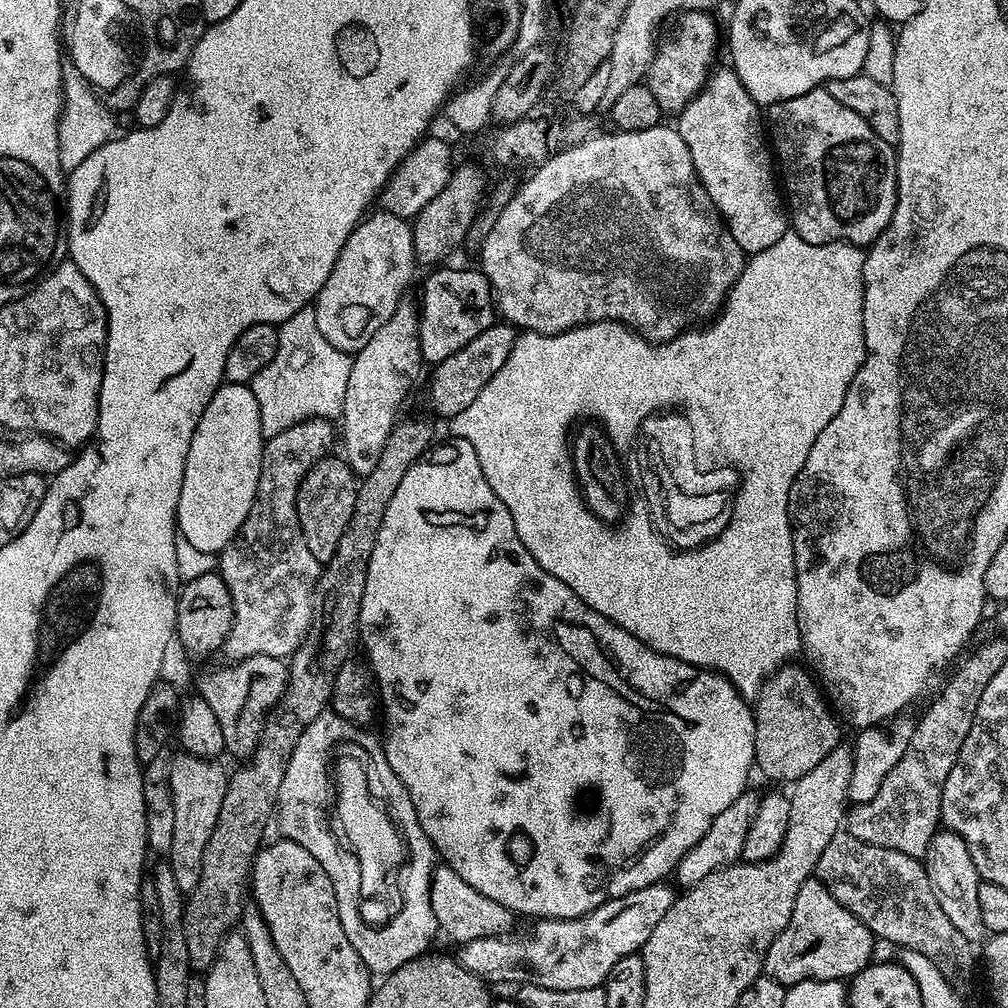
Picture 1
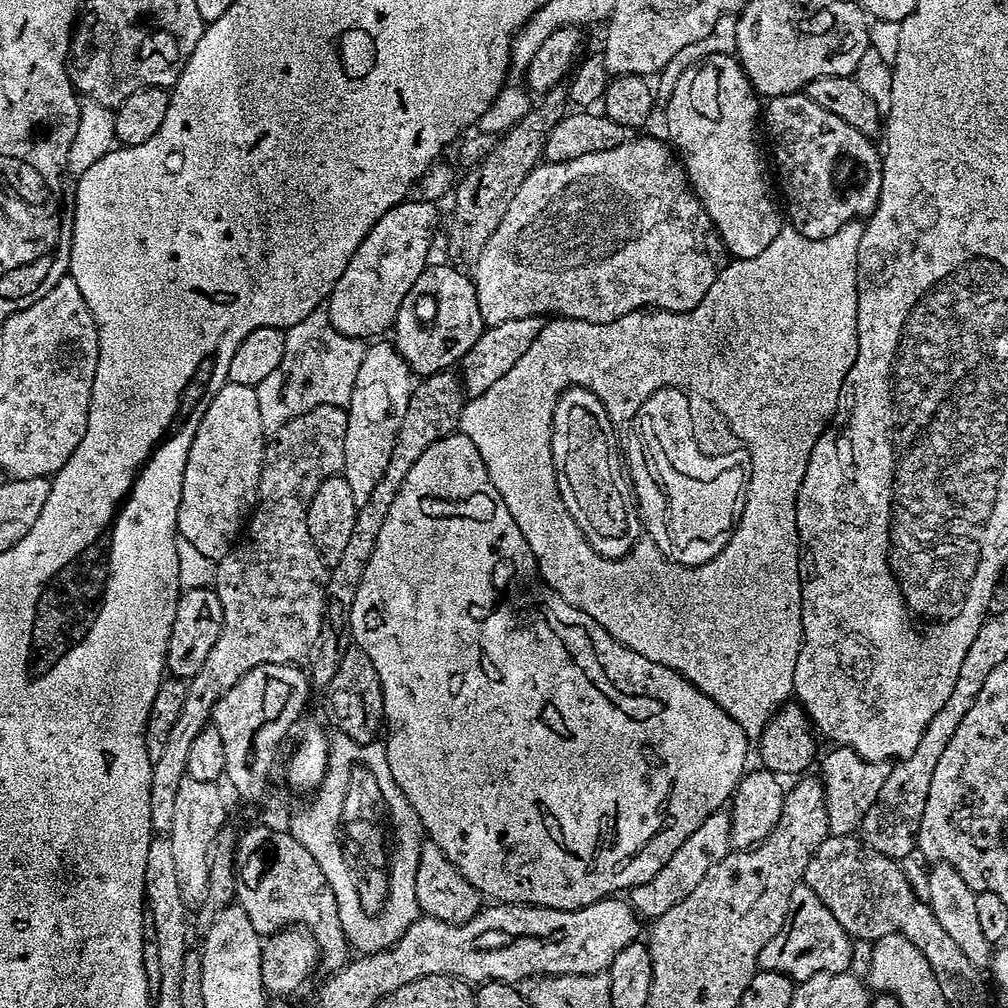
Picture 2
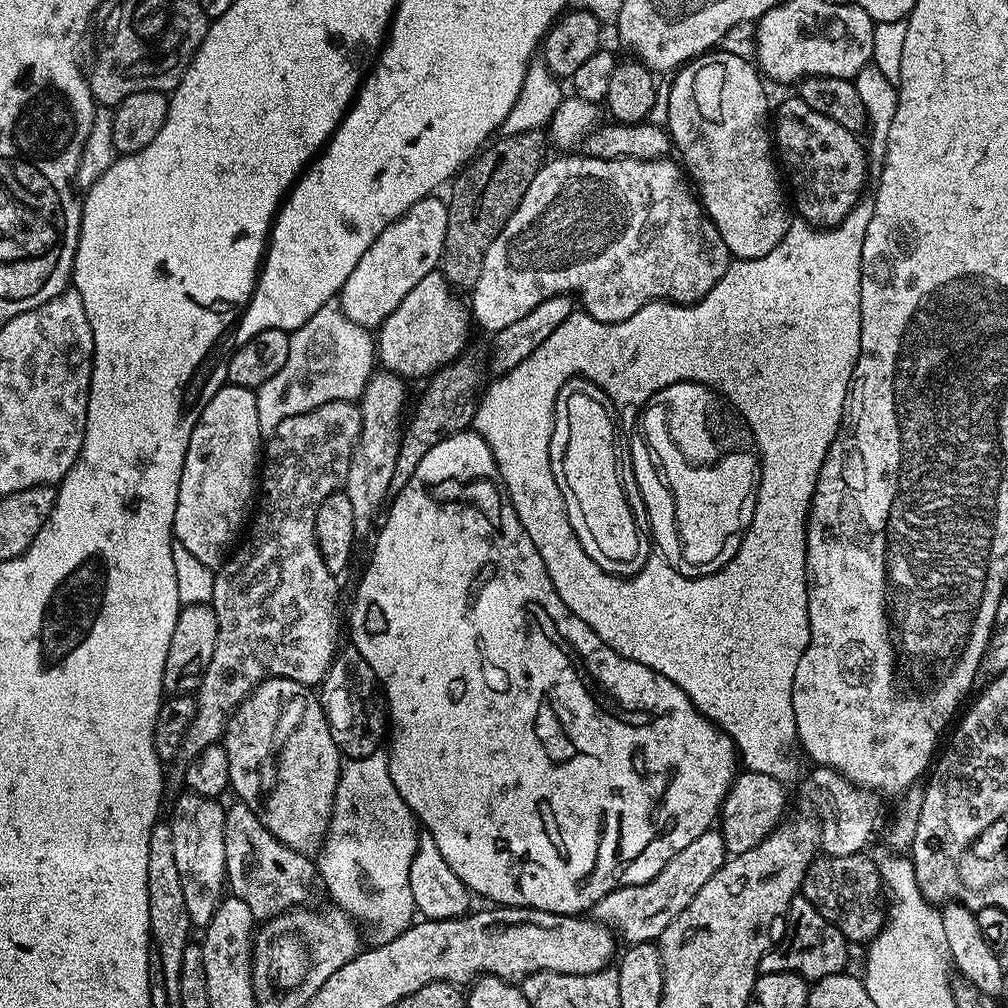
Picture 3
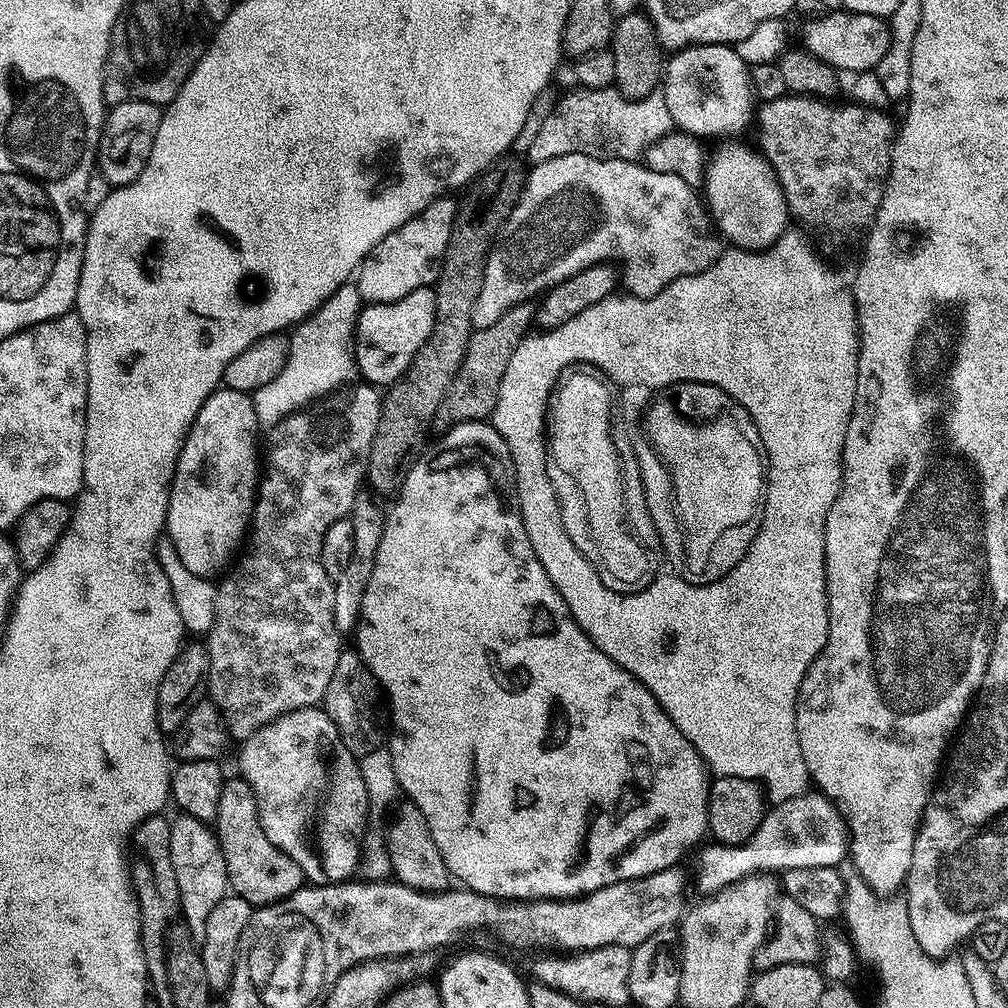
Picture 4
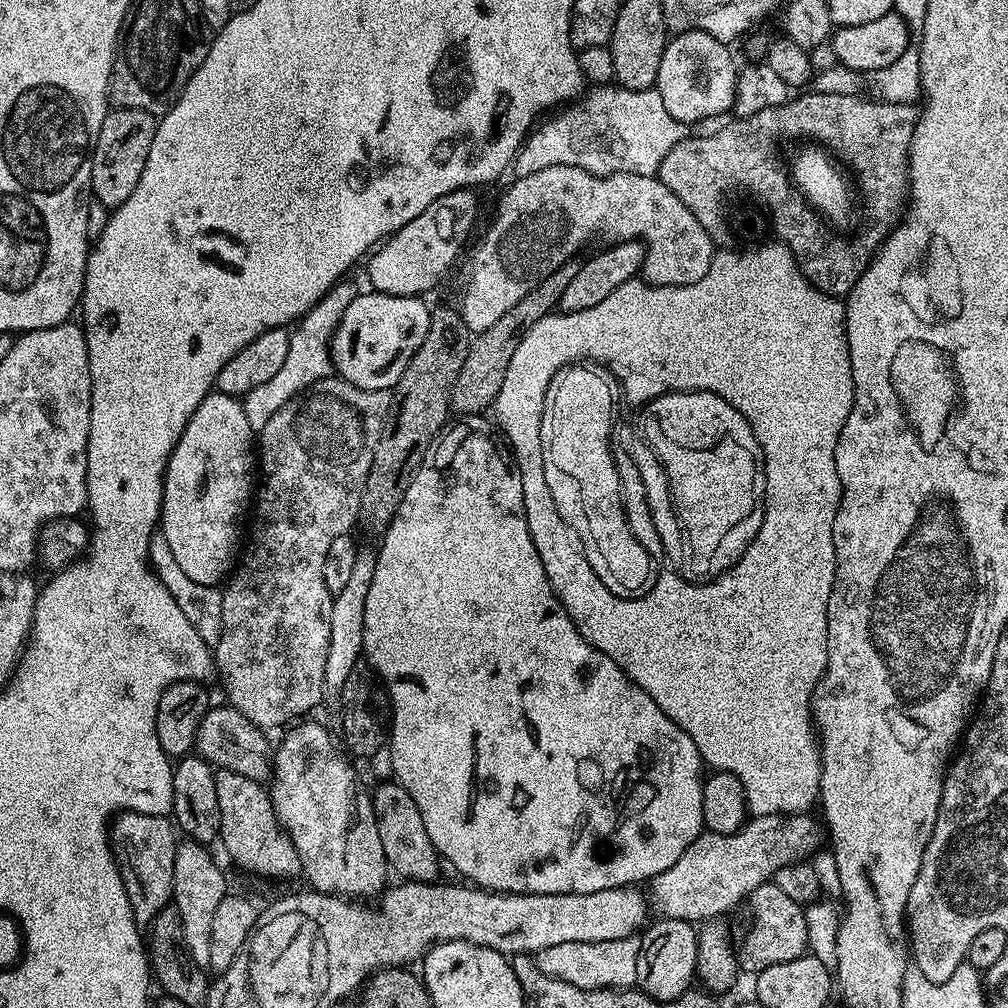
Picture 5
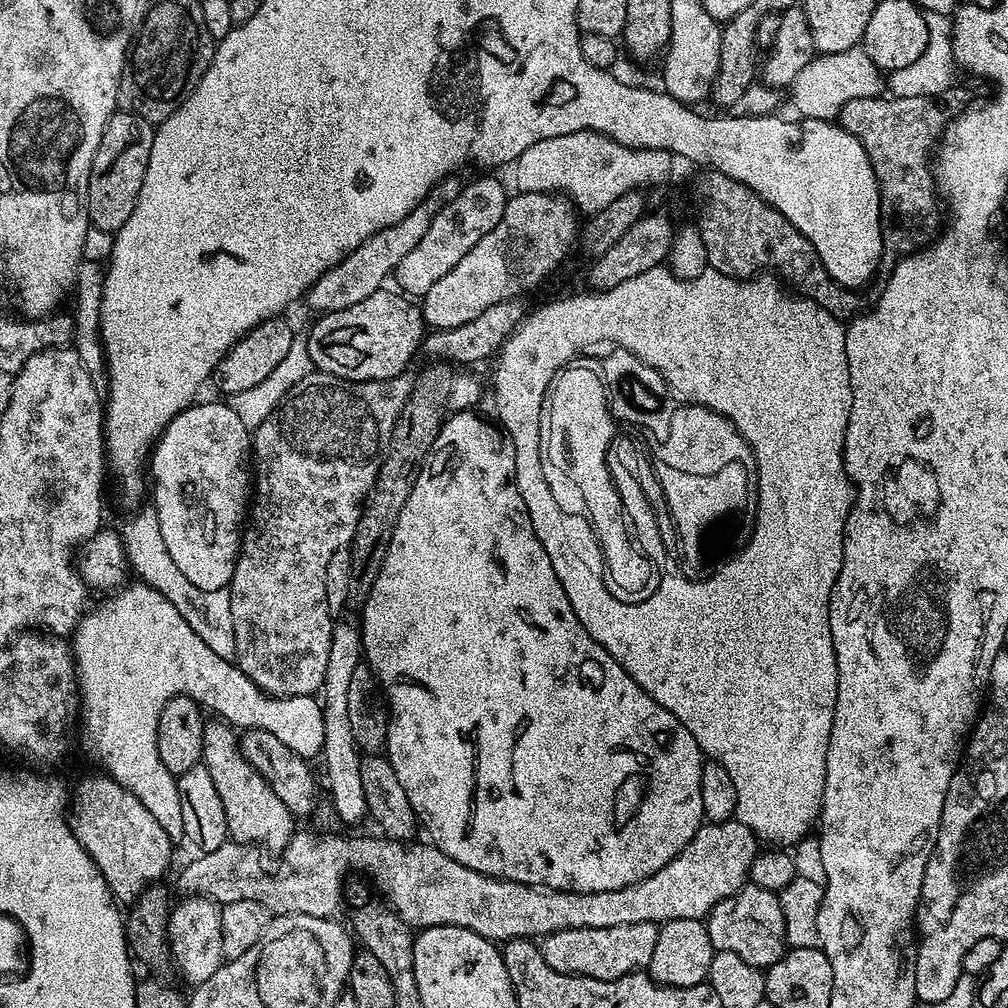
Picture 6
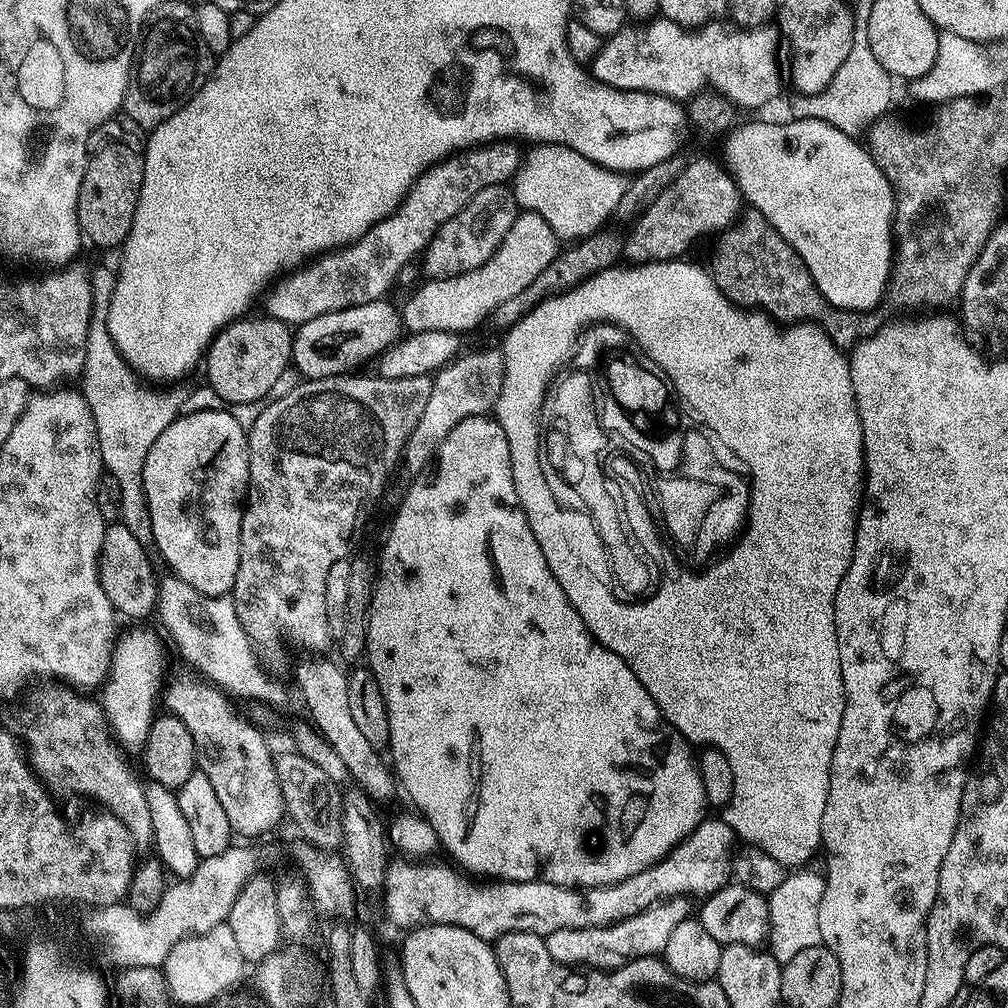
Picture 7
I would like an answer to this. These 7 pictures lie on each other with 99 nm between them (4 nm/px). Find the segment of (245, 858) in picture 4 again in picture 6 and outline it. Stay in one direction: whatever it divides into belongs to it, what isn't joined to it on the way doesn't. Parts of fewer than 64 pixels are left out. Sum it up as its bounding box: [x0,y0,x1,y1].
[202,719,298,854]

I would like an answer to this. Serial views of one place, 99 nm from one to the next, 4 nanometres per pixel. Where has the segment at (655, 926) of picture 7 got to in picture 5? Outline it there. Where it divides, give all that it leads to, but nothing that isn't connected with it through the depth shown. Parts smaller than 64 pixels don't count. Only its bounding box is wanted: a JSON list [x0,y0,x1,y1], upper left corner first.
[534,936,640,990]

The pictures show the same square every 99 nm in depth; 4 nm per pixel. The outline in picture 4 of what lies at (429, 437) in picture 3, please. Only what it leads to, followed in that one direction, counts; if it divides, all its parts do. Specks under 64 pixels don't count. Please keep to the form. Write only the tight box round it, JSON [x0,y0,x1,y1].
[434,303,535,430]

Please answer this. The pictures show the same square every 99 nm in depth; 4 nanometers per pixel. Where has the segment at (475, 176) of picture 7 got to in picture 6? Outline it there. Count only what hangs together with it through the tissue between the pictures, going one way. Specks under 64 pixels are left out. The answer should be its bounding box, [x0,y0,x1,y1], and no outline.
[306,178,461,314]

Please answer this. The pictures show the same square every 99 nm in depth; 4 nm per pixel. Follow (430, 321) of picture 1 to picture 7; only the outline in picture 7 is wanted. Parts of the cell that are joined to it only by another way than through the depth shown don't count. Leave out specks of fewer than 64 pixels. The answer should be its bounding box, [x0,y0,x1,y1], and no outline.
[292,299,402,380]

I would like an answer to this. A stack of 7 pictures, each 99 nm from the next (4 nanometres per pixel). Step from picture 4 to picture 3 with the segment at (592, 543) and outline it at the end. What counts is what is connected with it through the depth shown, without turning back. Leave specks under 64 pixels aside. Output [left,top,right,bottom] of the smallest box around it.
[552,378,644,578]

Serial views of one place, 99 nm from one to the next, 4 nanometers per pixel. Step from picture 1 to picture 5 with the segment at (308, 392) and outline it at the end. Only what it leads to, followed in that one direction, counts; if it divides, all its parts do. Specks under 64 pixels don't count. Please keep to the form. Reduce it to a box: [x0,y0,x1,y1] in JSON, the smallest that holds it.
[242,283,358,434]

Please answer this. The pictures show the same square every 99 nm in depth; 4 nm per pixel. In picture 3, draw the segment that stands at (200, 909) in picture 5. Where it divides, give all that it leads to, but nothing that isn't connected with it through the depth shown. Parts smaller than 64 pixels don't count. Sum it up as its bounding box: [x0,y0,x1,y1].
[172,791,226,929]

